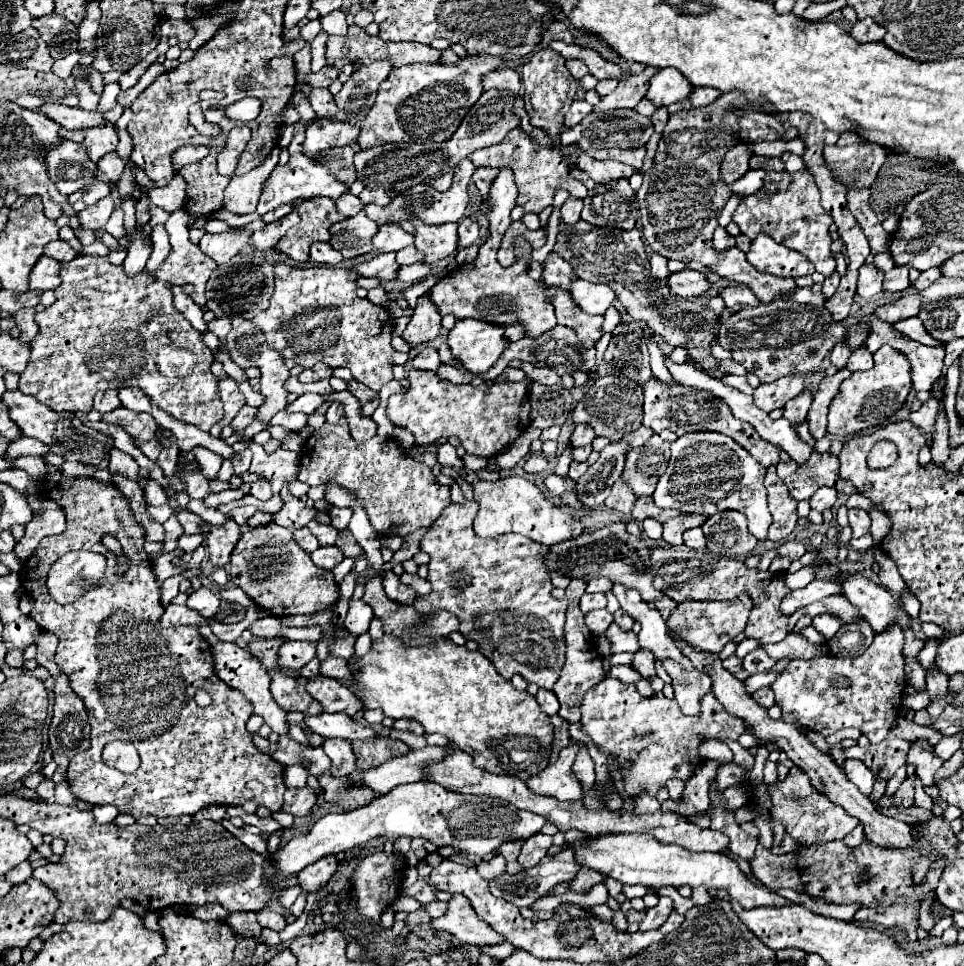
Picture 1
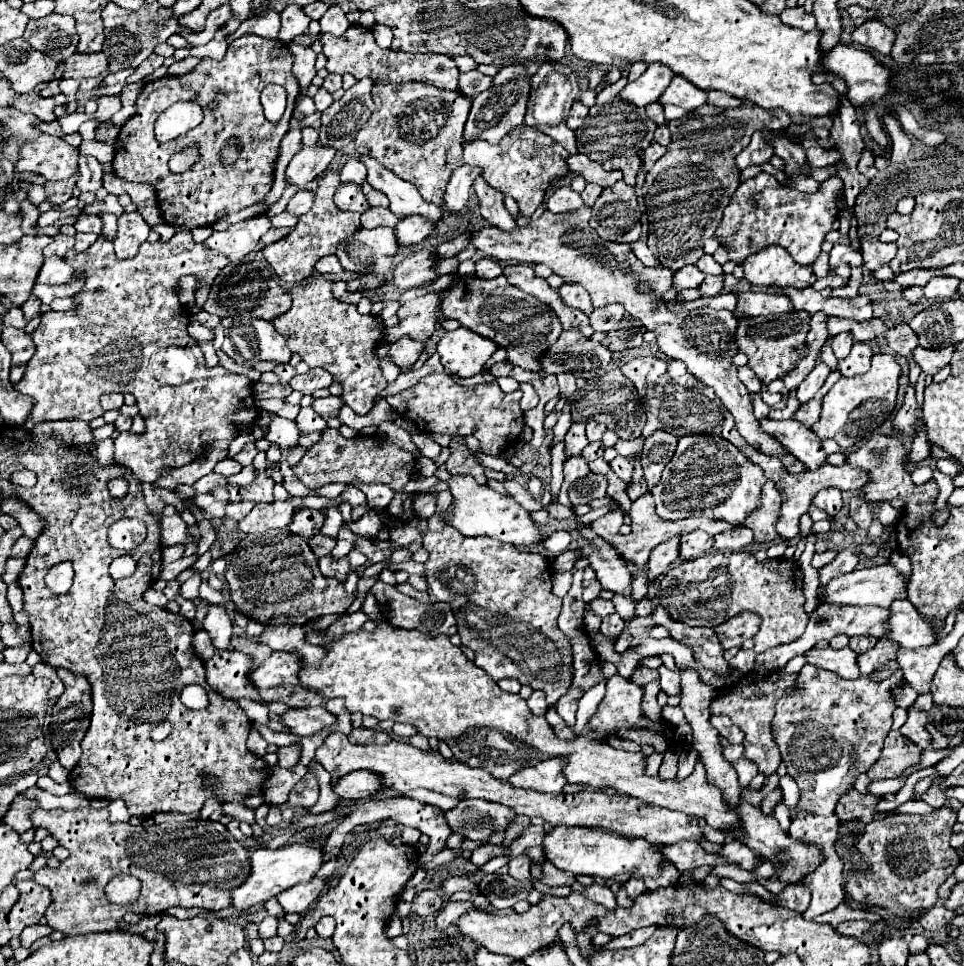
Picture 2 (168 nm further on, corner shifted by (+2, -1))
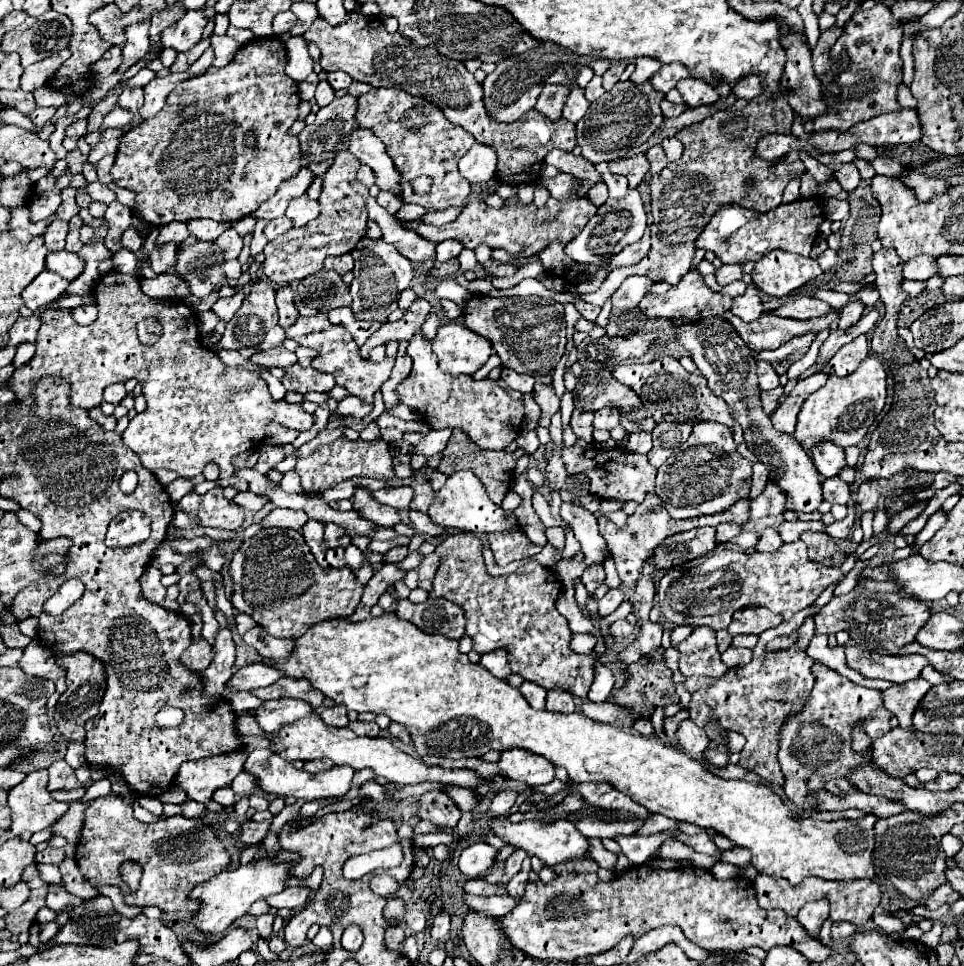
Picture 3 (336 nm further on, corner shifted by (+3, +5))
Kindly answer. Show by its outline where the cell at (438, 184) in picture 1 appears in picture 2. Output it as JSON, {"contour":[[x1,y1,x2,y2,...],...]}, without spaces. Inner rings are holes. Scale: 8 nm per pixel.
{"contour":[[408,81,408,83,400,83,400,85,394,85,394,83,374,85,372,99,374,99,376,109,354,139,356,151,360,155,370,155,370,157,378,159,384,167,394,171,400,179,416,185,420,195,426,201,440,205,452,171,462,165,462,129,468,119,472,99,468,95,462,95,456,91,446,91,446,89,438,89,434,85,426,85,424,81,412,81,412,83]]}

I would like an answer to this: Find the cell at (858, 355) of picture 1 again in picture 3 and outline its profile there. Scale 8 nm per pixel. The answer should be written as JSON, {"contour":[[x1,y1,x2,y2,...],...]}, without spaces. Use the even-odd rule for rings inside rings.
{"contour":[[859,335,855,341,851,341,849,345,841,347,831,361,823,367,823,371,827,375,837,375,837,377,845,377,849,373,855,371,857,365,861,365,861,361,869,355,869,341,867,335]]}

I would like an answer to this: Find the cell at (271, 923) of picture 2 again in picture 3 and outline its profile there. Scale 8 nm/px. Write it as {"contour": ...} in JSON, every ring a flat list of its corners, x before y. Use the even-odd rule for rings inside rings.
{"contour":[[261,915,257,917,257,933,263,939,271,939,273,937,273,915]]}

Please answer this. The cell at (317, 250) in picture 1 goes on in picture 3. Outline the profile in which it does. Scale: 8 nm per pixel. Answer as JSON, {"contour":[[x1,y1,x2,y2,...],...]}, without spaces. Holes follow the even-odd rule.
{"contour":[[347,253,347,255,341,255,341,257,329,257,329,259,325,261,325,267,327,267,327,269,335,269,337,273,345,275,347,271,353,269,353,257,351,257,349,253]]}

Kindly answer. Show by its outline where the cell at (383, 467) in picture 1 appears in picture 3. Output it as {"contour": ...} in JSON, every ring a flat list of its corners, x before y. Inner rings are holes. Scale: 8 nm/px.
{"contour":[[339,437,333,443,321,445,311,453,311,457,301,458,295,465,295,471,301,477,303,489,307,491,325,491,329,487,335,487,337,483,345,481,354,476,369,477,377,479,391,479,393,473,393,455,389,451,389,445,381,439,375,441,349,441,345,437]]}

